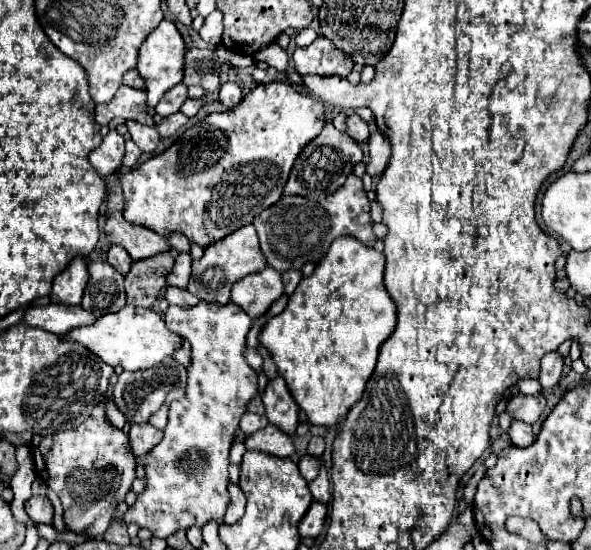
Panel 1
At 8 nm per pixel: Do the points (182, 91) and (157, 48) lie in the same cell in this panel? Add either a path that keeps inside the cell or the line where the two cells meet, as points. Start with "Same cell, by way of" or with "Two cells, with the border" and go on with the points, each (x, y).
Two cells, with the border (155, 108), (168, 90), (171, 90), (176, 84), (182, 83)

